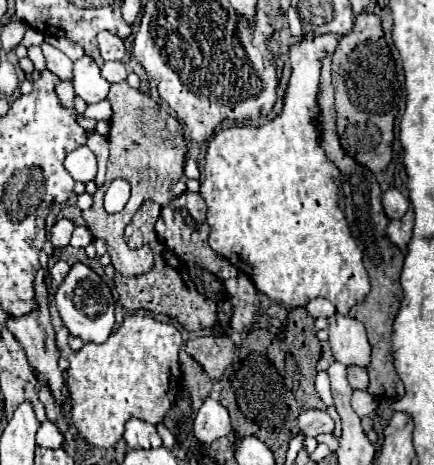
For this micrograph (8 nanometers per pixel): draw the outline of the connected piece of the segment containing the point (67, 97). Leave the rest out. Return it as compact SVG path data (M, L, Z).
M60 81L60 85L56 87L56 91L58 91L58 97L60 97L62 105L72 105L74 91L72 91L72 83L70 81Z

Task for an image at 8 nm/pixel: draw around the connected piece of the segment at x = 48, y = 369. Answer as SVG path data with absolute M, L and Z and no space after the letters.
M40 269L36 279L34 279L34 299L38 303L38 309L36 313L26 313L22 317L10 317L6 321L6 327L12 331L12 335L22 343L24 351L26 351L26 357L28 357L28 363L32 365L32 369L38 367L38 377L40 381L44 381L52 395L56 399L60 399L60 389L64 385L64 379L62 379L62 371L58 367L58 359L60 359L60 351L56 347L56 341L54 341L54 329L52 329L52 319L50 319L50 311L48 311L48 289L44 285L44 271Z

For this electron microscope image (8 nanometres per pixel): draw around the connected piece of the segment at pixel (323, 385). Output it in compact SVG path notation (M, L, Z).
M318 371L316 375L316 391L322 397L322 401L326 405L332 405L332 393L330 393L330 381L328 381L328 373L326 371Z

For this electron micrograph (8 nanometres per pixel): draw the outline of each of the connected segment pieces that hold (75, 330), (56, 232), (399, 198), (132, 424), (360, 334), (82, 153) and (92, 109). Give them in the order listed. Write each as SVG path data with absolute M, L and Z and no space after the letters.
M76 261L62 285L56 291L54 305L74 337L80 337L84 343L104 343L114 327L114 299L108 285L102 281L98 273L94 273L88 265Z
M60 219L60 221L56 221L54 225L52 225L52 229L50 229L50 241L52 241L52 245L56 247L56 249L64 249L68 243L70 243L70 235L72 235L72 231L74 231L74 221L70 221L70 219Z
M388 189L382 193L382 207L390 219L400 219L408 211L408 199L398 189Z
M132 417L126 423L126 443L128 443L128 447L132 447L132 435L138 435L138 439L134 437L134 441L140 447L140 435L158 435L158 431L156 431L156 425Z
M334 313L328 317L330 347L334 359L346 365L366 367L370 361L370 345L364 325L348 315Z
M82 145L80 149L74 149L68 157L66 157L66 171L72 175L74 181L80 183L88 183L96 177L96 157L94 153Z
M102 99L100 103L88 105L88 109L86 109L84 115L86 115L86 117L92 117L92 119L96 119L96 121L102 121L102 119L108 121L108 119L112 117L112 107L110 107L108 99Z

